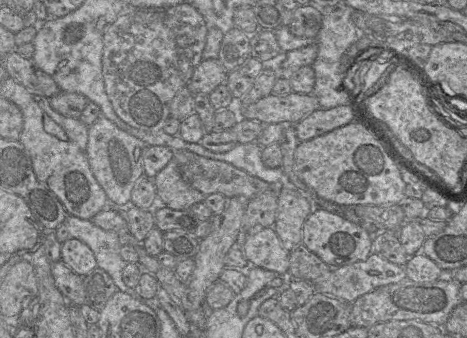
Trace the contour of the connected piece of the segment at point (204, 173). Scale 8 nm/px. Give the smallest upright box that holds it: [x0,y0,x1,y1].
[173,150,276,200]

